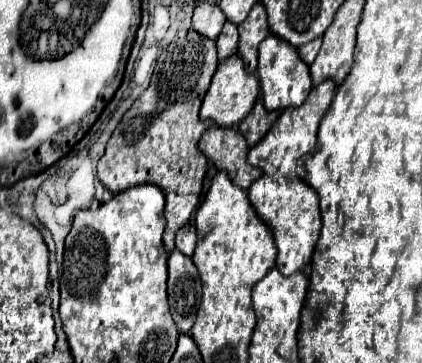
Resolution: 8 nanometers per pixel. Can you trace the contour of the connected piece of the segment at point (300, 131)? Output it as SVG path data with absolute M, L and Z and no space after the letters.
M332 78L324 80L320 86L314 86L306 102L298 108L286 108L282 116L274 122L270 132L264 136L264 140L260 140L260 144L250 148L248 152L248 162L252 166L262 168L264 172L262 178L258 178L248 188L248 198L256 208L256 212L260 212L260 216L268 222L268 226L274 232L278 248L276 266L284 276L304 270L310 264L310 258L314 254L322 230L318 194L314 188L310 188L310 184L298 178L296 162L316 146L318 124L326 114L326 110L330 108L334 94L336 94L336 82Z

